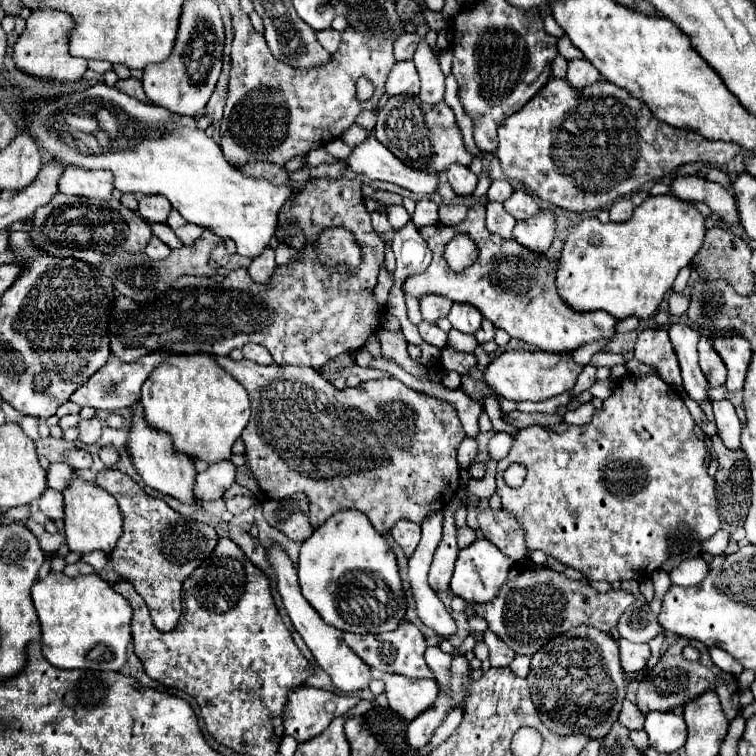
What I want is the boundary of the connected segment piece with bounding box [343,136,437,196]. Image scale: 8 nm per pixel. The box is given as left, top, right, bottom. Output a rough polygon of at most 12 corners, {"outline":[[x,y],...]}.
{"outline":[[373,136],[343,162],[355,174],[421,196],[437,174],[411,170]]}

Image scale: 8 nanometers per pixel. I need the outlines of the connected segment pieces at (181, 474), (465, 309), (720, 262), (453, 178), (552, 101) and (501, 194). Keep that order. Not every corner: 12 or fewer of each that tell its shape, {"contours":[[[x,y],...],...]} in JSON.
{"contours":[[[133,406],[129,452],[147,486],[185,504],[193,492],[193,458],[167,434],[151,430]],[[453,304],[449,322],[455,330],[475,334],[483,316],[475,306]],[[723,226],[705,232],[693,256],[703,278],[753,292],[751,248]],[[461,164],[447,170],[457,196],[473,194],[477,176]],[[553,78],[499,126],[509,180],[573,212],[739,144],[611,82]],[[493,180],[485,198],[505,202],[513,194],[507,180]]]}

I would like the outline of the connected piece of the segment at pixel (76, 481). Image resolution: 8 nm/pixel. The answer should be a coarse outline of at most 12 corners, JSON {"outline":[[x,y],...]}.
{"outline":[[77,474],[65,496],[65,538],[77,554],[111,556],[123,514]]}

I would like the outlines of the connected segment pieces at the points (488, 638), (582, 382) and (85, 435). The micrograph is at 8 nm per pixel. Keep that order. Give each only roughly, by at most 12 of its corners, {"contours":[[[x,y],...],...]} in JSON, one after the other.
{"contours":[[[491,630],[483,634],[493,668],[509,666],[515,652]],[[585,366],[571,394],[589,390],[597,380],[594,366]],[[101,418],[79,422],[79,440],[93,444],[101,436]]]}

